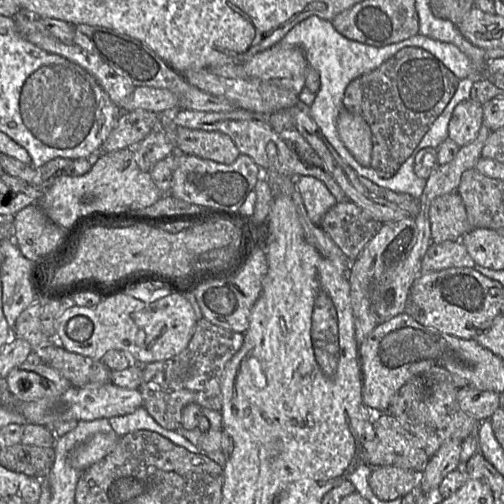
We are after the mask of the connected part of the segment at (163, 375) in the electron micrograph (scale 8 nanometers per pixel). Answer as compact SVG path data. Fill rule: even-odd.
M205 318L196 322L191 340L178 355L142 365L143 378L138 388L142 407L167 430L182 427L182 410L191 403L202 408L221 411L221 378L226 363L239 351L244 334L213 325Z

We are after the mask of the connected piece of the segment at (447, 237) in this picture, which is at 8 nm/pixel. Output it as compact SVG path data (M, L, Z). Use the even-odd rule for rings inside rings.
M457 191L436 197L429 207L428 218L433 243L460 241L469 231L465 204Z

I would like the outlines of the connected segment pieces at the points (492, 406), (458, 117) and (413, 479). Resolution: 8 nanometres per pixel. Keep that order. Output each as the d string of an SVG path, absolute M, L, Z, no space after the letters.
M461 388L457 401L462 411L477 421L489 420L500 406L500 393Z
M468 99L458 104L448 125L448 139L459 147L475 140L483 125L483 105Z
M394 466L375 467L368 483L377 498L391 501L416 491L419 487L419 474Z

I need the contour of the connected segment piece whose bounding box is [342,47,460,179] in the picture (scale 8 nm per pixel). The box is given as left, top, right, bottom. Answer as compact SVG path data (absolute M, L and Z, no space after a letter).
M406 47L380 67L353 80L346 88L343 108L362 117L372 133L370 168L383 179L393 177L412 155L453 98L458 79L441 61L418 47Z

